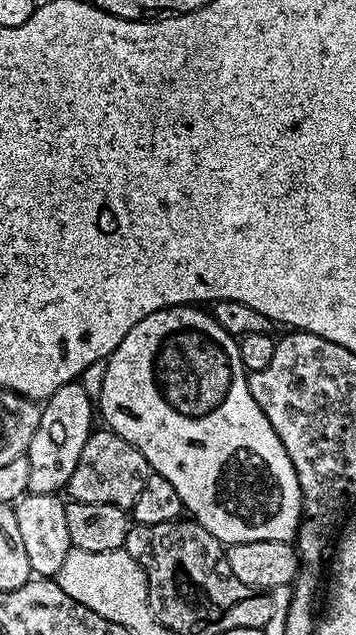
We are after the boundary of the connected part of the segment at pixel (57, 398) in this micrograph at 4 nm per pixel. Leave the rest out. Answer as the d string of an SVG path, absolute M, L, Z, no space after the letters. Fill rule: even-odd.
M80 380L63 383L41 405L39 427L35 427L35 435L31 435L31 443L25 452L25 458L31 471L27 478L29 492L60 494L71 479L71 471L75 471L75 463L79 463L79 454L83 452L83 443L87 443L89 434L94 428L95 403Z

